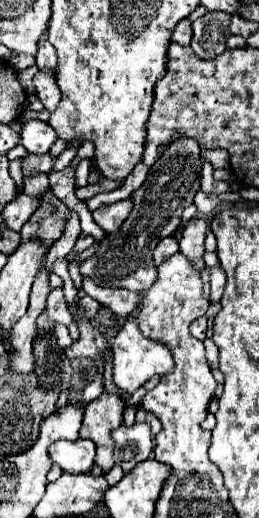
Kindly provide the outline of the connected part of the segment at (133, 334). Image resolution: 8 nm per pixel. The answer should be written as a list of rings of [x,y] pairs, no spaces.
[[[131,317],[125,321],[125,325],[119,329],[113,345],[113,383],[117,385],[117,389],[121,391],[121,399],[125,401],[123,395],[131,395],[135,389],[139,389],[147,379],[151,379],[153,375],[167,375],[173,369],[173,357],[169,353],[169,349],[161,343],[155,343],[147,337],[141,335],[137,321]]]

